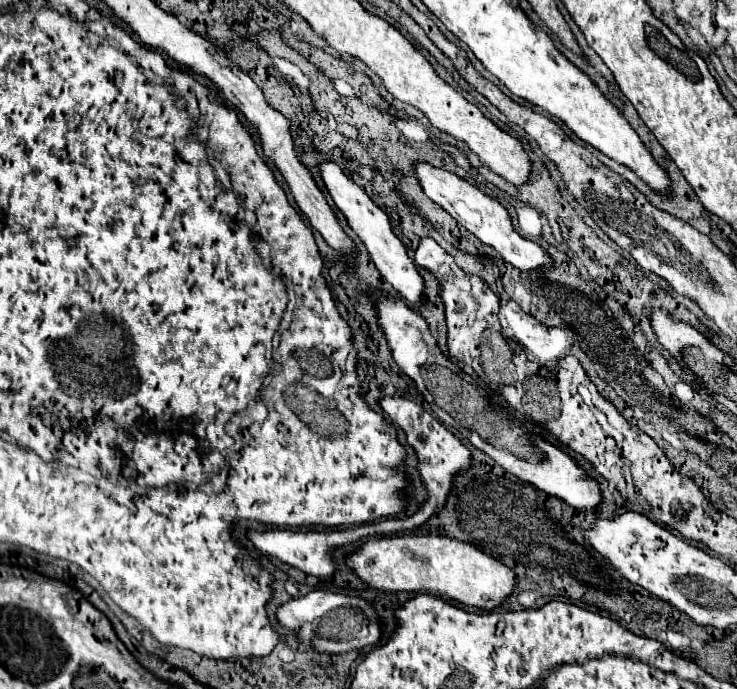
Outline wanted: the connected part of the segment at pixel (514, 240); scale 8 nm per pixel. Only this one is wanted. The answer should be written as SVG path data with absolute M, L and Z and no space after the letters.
M416 162L412 164L412 172L416 174L424 194L436 202L438 206L442 206L456 222L460 222L468 232L472 232L482 244L492 246L506 262L510 262L512 266L516 266L518 270L532 270L532 268L540 268L546 266L550 262L548 254L532 240L524 240L510 222L510 214L508 210L498 204L494 198L486 196L480 188L472 186L470 182L466 182L464 178L444 170L444 168L436 168L432 164L426 162Z

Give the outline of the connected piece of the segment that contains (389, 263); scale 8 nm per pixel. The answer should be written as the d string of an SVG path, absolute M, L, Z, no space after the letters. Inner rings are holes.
M320 162L318 168L320 168L320 174L322 174L322 180L324 180L324 186L326 186L328 194L332 196L334 204L338 206L338 210L346 216L348 226L364 242L364 246L366 246L372 262L376 264L380 276L388 284L392 284L392 288L396 292L400 292L408 302L418 302L420 296L422 296L422 290L424 290L424 280L420 278L414 262L408 258L404 244L392 232L386 212L380 206L376 206L370 200L370 196L342 172L342 168L338 164L334 164L334 162Z

